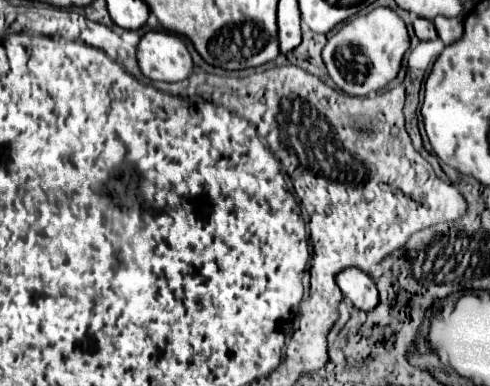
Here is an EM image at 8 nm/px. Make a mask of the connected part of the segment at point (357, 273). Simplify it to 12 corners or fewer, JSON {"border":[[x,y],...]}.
{"border":[[348,267],[336,285],[356,309],[372,311],[378,291],[368,273]]}

